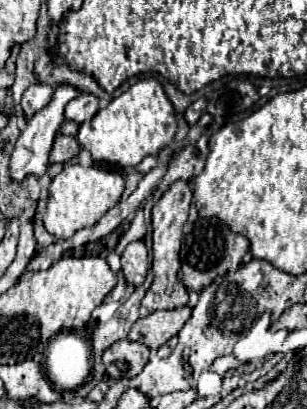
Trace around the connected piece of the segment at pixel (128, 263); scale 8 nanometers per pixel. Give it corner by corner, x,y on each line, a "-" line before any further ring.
143,240
131,242
125,248
125,252
121,254
121,264
123,264
123,274
127,284
141,286
145,282
145,276
149,270
149,254

